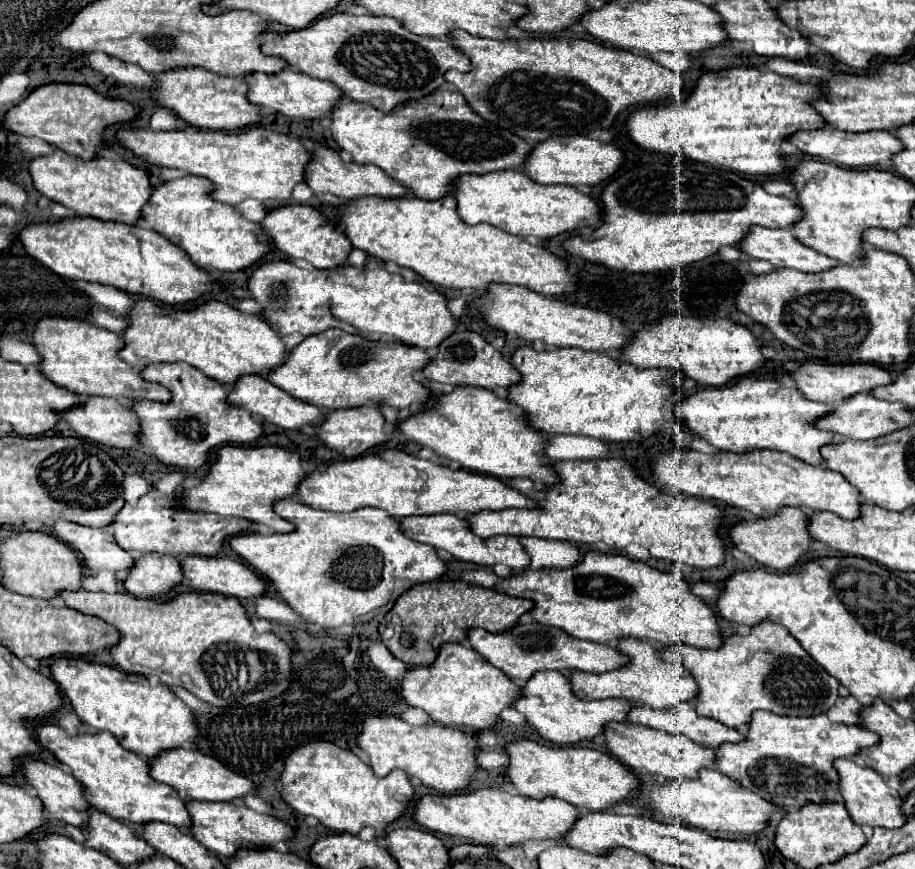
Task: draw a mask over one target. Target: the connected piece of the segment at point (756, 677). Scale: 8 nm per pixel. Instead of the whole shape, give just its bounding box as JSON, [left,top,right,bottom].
[659,620,839,728]

